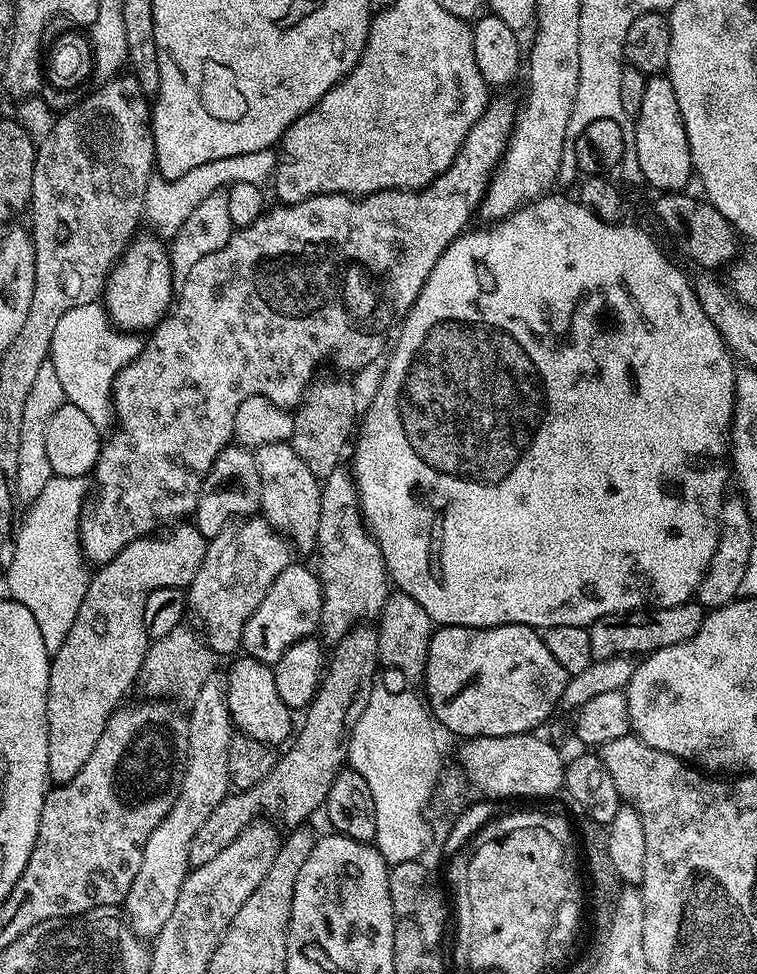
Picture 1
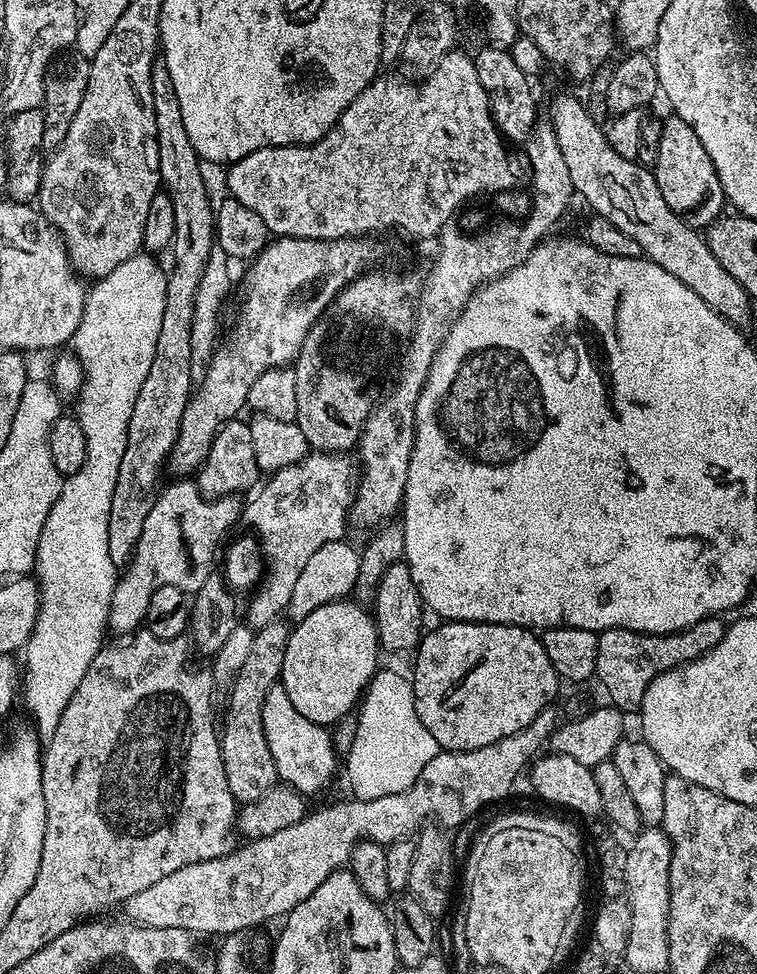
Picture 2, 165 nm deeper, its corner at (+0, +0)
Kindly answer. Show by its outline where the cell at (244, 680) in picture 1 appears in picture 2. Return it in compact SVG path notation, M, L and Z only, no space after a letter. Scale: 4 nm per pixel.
M283 683L270 686L262 702L262 730L266 734L266 746L270 746L274 758L276 775L285 785L295 788L305 798L331 786L338 753L329 729L310 722L310 718L294 710L294 702L290 702L290 694L286 694Z

